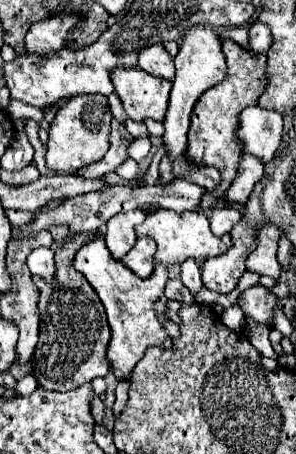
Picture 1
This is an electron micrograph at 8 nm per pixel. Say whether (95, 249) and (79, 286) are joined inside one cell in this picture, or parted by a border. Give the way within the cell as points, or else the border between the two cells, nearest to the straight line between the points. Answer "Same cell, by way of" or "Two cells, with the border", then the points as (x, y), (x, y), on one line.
Two cells, with the border (93, 233), (94, 237), (75, 253), (73, 267), (85, 276), (85, 279), (89, 281), (95, 293), (99, 296), (111, 331)

